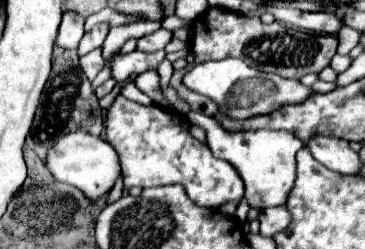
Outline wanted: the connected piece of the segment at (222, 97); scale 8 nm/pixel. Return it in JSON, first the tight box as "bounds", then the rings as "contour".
{"bounds":[183,58,313,120],"contour":[[[235,58],[195,64],[183,76],[183,84],[189,90],[209,96],[213,102],[217,102],[219,114],[223,114],[223,116],[229,114],[229,118],[237,118],[237,120],[249,118],[249,116],[259,116],[259,114],[269,114],[287,104],[303,104],[303,100],[307,100],[313,94],[311,86],[305,86],[299,80],[259,72],[257,68],[251,68],[251,66],[243,64],[243,60],[235,60]]]}

